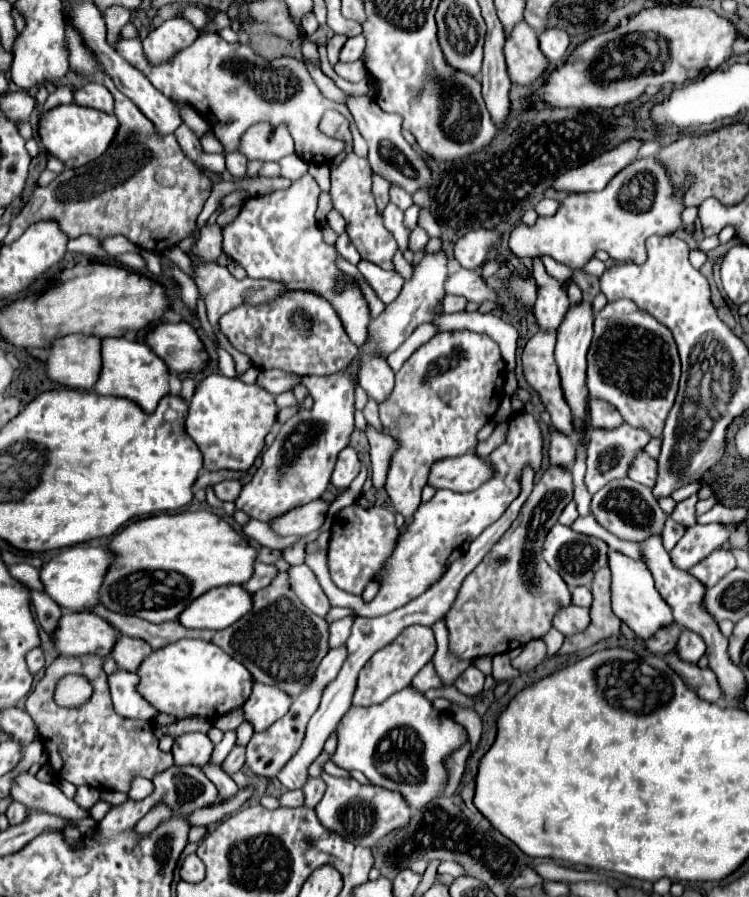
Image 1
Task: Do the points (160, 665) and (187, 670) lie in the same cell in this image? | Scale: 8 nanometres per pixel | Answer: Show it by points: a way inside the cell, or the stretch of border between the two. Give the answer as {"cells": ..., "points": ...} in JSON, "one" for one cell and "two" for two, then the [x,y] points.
{"cells":"one","points":[[181,679]]}

